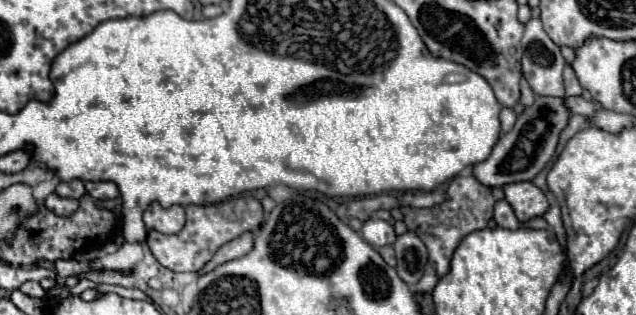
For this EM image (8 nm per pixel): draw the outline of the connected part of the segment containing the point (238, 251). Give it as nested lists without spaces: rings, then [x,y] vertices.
[[[244,233],[242,237],[230,241],[230,243],[226,243],[226,245],[222,245],[222,247],[218,249],[218,253],[212,257],[212,261],[206,263],[204,271],[210,271],[210,269],[214,269],[216,265],[222,265],[222,263],[226,263],[226,261],[232,261],[232,259],[238,259],[238,257],[246,255],[246,253],[254,247],[254,237],[256,237],[254,233]]]

